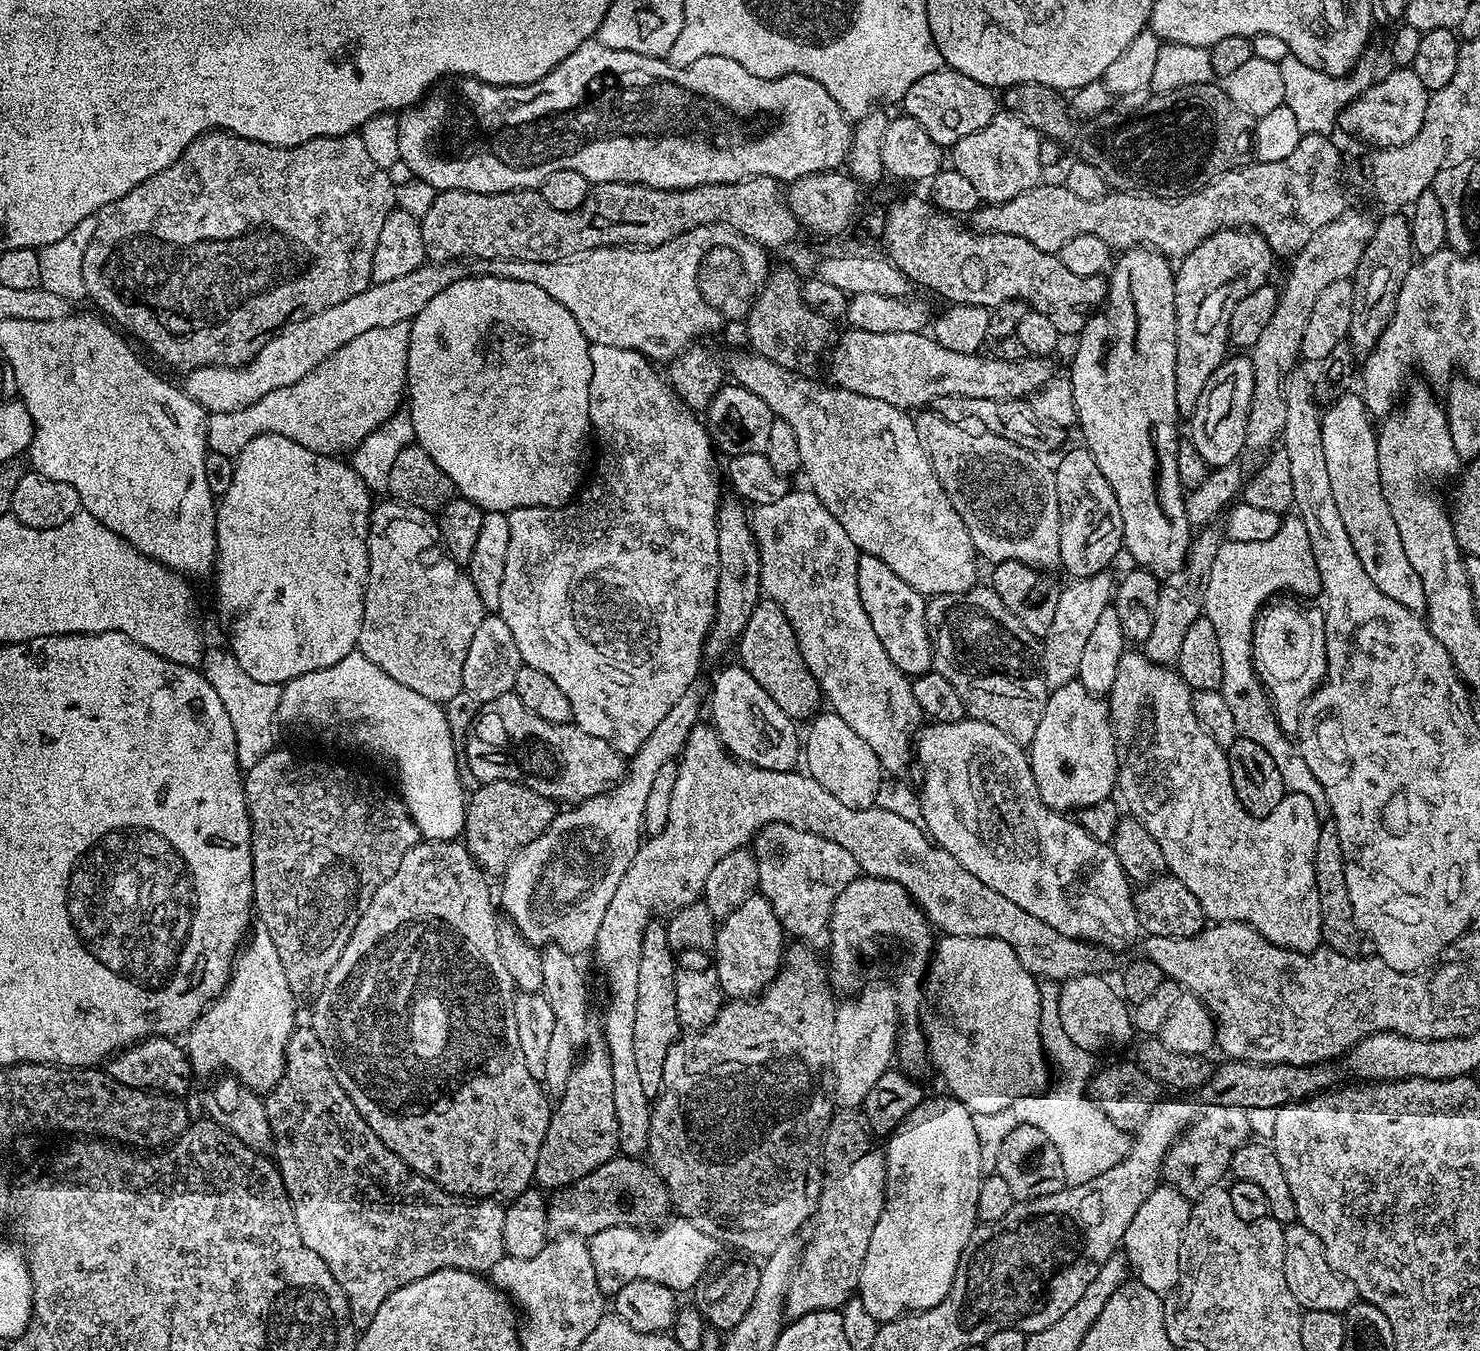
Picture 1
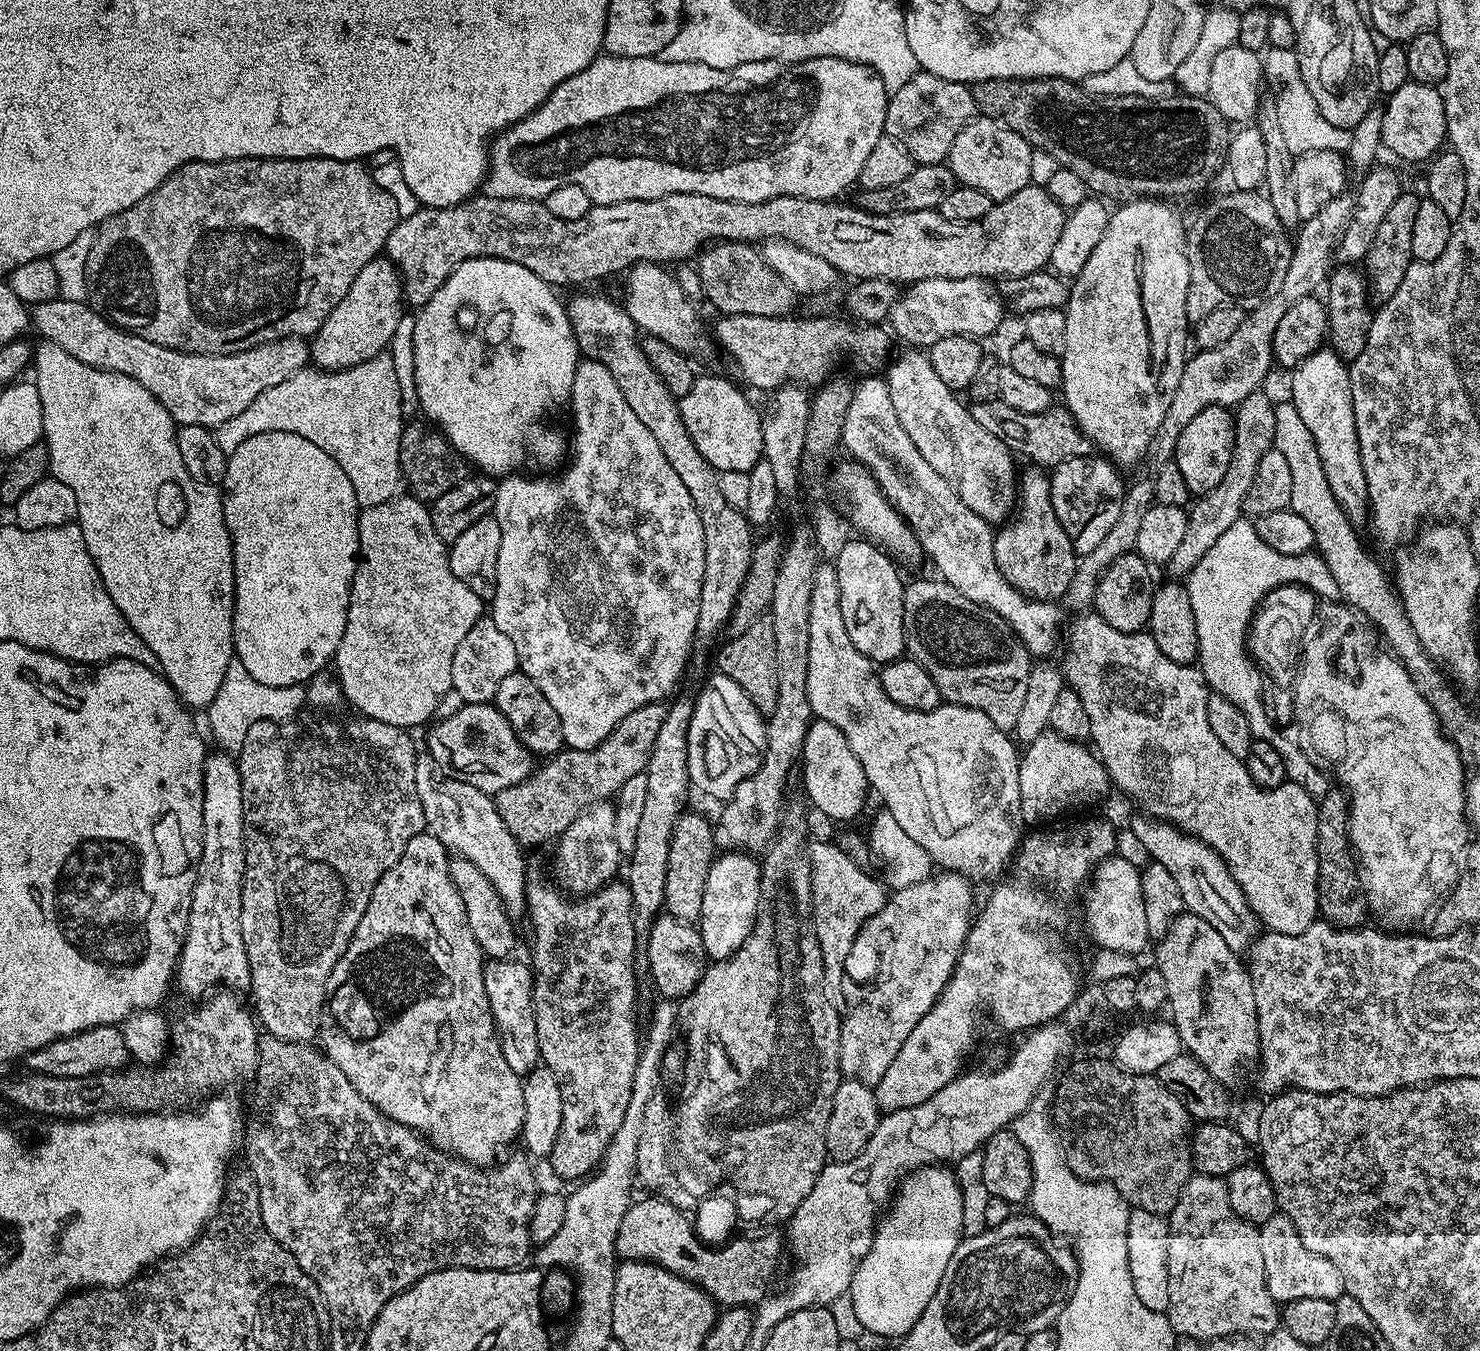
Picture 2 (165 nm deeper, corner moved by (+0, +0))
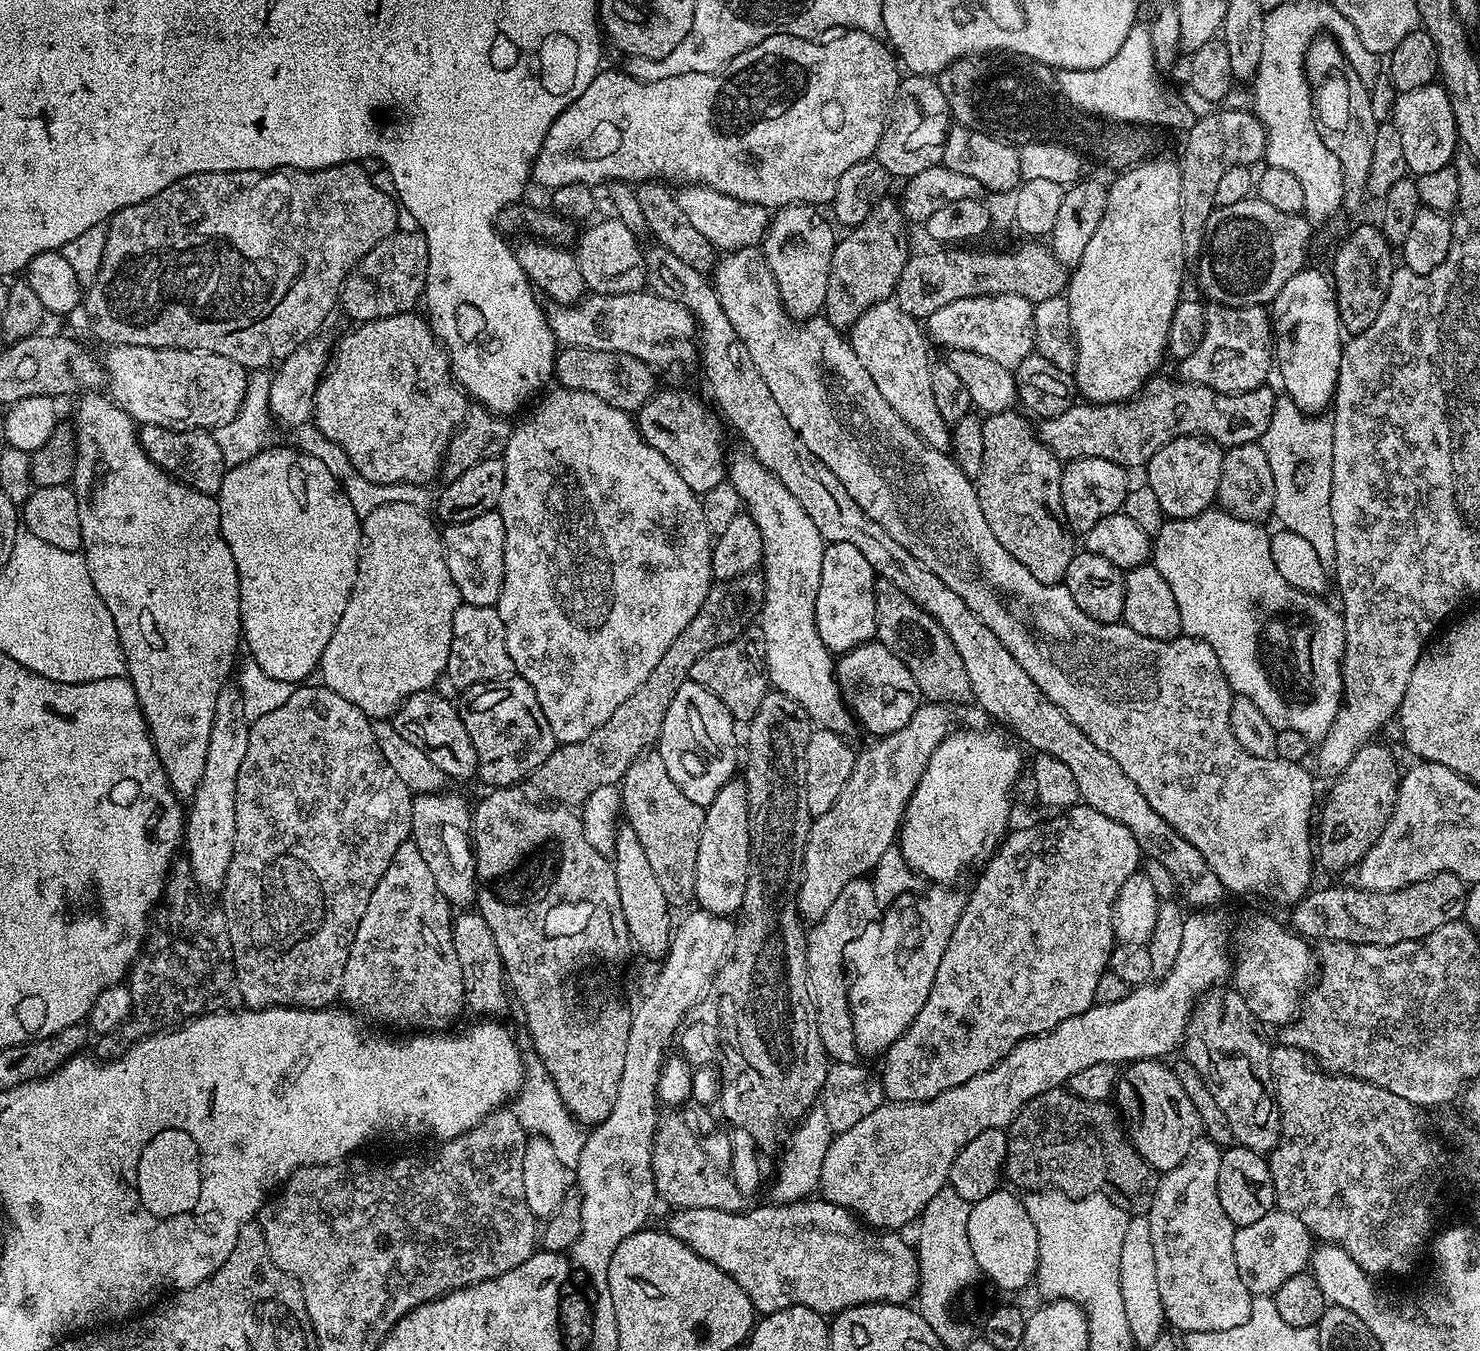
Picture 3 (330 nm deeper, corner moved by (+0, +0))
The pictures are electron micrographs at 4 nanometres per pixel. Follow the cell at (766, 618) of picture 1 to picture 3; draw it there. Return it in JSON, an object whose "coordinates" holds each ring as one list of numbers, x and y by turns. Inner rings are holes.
{"coordinates":[[743,638,728,640,706,650,690,666,688,679,706,686,706,690,720,699,722,706,730,710,733,720,737,722,751,722,762,698,770,690,761,645]]}

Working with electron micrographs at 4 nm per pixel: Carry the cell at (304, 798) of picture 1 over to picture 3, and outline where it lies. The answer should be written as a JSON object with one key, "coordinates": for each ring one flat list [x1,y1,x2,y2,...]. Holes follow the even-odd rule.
{"coordinates":[[304,682,293,687,290,698,282,706,249,723,246,758,242,758,242,766,238,770,234,854,230,858,230,870,226,870,224,879,222,911,230,934,232,961,240,999,249,1009,327,1008,337,1003,348,951,358,930,358,922,362,918,366,902,382,874,386,874,390,858,394,858,394,850,398,850,398,846,402,846,402,842,412,835,413,793,402,782,402,778,398,778,398,774,390,770,386,758,382,758,382,750,372,729,373,721,365,712,358,710,354,702,346,702,342,694,334,694,334,690,324,687,323,683,312,683]]}

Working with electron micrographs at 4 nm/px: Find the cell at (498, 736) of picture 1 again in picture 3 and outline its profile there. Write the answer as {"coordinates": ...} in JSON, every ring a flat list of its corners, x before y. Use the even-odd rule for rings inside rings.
{"coordinates":[[433,690,415,692,404,699,390,723,398,730,398,734,402,734,402,738,406,738,406,742,418,746,418,750,422,750,422,754,426,754,426,758,430,758,430,762,434,762,434,766,438,766,445,777,457,776,464,780,467,776,477,775,476,751,453,701,440,697]]}

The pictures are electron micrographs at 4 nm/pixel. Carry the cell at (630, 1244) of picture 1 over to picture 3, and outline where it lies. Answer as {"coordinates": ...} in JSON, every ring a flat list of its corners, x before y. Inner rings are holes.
{"coordinates":[[809,1198,807,1200,797,1200,791,1204,781,1204,779,1202,767,1202,761,1208,749,1207,741,1212,727,1212,724,1209,686,1209,677,1208,672,1212,673,1216,669,1218,666,1224,666,1230,674,1238,678,1238,690,1246,690,1250,694,1250,694,1254,698,1254,702,1258,714,1262,714,1266,718,1266,718,1270,722,1270,726,1274,730,1274,730,1278,734,1278,734,1282,738,1282,738,1286,742,1286,742,1290,746,1290,746,1298,750,1298,750,1302,756,1307,757,1313,767,1314,777,1312,783,1308,790,1306,806,1306,810,1310,814,1310,819,1316,831,1318,836,1313,853,1308,855,1304,903,1304,907,1305,908,1300,917,1295,920,1290,920,1271,918,1270,918,1258,916,1257,916,1249,911,1243,908,1244,903,1240,901,1233,896,1230,873,1230,867,1226,862,1226,861,1221,851,1212,842,1206,838,1206,834,1202,823,1198]]}

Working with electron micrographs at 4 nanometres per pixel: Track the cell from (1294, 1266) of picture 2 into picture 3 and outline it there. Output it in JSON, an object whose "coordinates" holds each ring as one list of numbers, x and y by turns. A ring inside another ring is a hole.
{"coordinates":[[1274,1210,1250,1226,1236,1229,1234,1234,1234,1262,1238,1262,1238,1278,1253,1297,1272,1296,1282,1282,1309,1267,1314,1251,1314,1237,1308,1227,1289,1212]]}

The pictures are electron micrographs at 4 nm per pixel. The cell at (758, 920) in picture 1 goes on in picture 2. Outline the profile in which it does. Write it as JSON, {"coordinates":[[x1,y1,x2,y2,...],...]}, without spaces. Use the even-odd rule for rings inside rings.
{"coordinates":[[730,850,725,854,715,857,710,866,710,874,706,874,706,890,702,890,702,914,698,921,700,929,700,937,702,938,702,946,704,947,705,957,709,961,729,960,736,951,742,946,742,942,746,942,746,938,750,938,750,930,756,925,756,915,758,914,758,898,760,897,760,865,755,855,749,854,743,850]]}

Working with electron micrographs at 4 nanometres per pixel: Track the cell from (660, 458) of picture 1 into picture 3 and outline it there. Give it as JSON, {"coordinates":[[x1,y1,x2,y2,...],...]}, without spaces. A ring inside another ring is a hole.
{"coordinates":[[555,391,537,406,536,413,529,420,522,421,520,425,517,423,513,427,512,437,502,457,504,481,502,482,502,498,498,511,504,527,504,581,502,582,500,597,494,607,497,614,501,616,502,625,505,626,506,650,509,651,509,656,512,659,515,675,522,677,526,682,530,682,534,694,538,694,538,706,542,706,542,714,546,714,546,722,550,722,550,730,554,734,556,743,561,745,582,742,582,738,590,738,590,734,594,734,594,730,598,730,598,726,602,726,602,722,606,722,606,718,610,718,610,714,614,714,614,710,618,710,618,706,622,706,622,702,626,702,626,698,630,698,630,694,634,694,634,690,638,690,638,686,642,686,642,682,646,682,646,678,650,678,650,670,654,670,654,666,658,666,658,662,662,662,662,654,666,654,666,650,670,650,670,642,674,642,674,638,678,638,678,634,682,634,682,630,686,630,686,626,690,626,690,618,694,618,694,614,698,614,702,602,706,602,708,591,714,587,712,574,714,537,708,531,706,518,702,514,701,497,694,490,690,490,690,486,686,486,686,482,682,482,678,470,674,470,674,466,670,466,670,462,666,462,666,458,662,458,662,454,658,454,658,450,654,450,654,446,650,446,644,441,639,428,636,427,635,419,629,413,602,402,602,398,589,392]]}

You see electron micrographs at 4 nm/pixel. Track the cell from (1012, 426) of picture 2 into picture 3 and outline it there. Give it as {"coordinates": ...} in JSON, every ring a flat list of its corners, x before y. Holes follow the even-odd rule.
{"coordinates":[[1179,382,1168,384,1149,396,1141,395,1127,402,1119,404,1094,404,1091,402,1076,402,1071,408,1062,410,1057,416,1046,416,1039,421,1038,435,1043,444,1062,462,1081,460,1082,458,1106,458,1125,470,1132,468,1143,469,1166,442,1174,442,1183,436,1199,436,1201,434,1225,449,1233,448,1239,444,1255,444,1263,438,1267,426,1270,424,1271,414,1277,393,1272,393,1268,386,1246,390,1245,392,1216,392,1201,384]]}

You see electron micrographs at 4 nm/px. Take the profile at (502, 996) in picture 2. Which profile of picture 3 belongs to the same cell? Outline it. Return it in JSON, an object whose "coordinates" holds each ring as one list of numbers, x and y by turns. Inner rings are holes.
{"coordinates":[[460,910,455,913,452,922,452,941,454,942,454,954,458,954,458,966,462,966,462,986,464,987,464,1003,469,1009,473,1008,484,1018,499,1017,499,1012,504,1012,510,1004,510,989,504,975,504,963,498,954,498,946,494,946,494,936,490,934,490,928,476,910]]}

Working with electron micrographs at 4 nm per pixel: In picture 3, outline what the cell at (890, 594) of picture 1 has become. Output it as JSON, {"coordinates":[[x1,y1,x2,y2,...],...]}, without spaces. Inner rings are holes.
{"coordinates":[[850,542,825,543,822,570,816,591,816,629,833,654,843,654,876,635,876,571]]}

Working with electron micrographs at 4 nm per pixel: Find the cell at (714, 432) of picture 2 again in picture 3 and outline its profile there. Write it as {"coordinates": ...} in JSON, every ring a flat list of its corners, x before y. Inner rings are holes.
{"coordinates":[[664,390,657,391,634,416,636,427,644,441,654,446,654,450,658,450,658,454,662,454,662,458,666,458,666,462,670,462,670,466,678,470,682,482,686,482,686,486,690,486,690,490,698,494,714,490,714,486,725,483,726,480,721,421,713,416,706,409,699,408,690,397,683,396,680,392]]}

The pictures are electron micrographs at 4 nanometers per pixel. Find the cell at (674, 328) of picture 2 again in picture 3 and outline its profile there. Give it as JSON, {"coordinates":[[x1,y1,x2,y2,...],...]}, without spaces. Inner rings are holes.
{"coordinates":[[601,219,596,223,581,236,580,245,574,248,576,261,582,270,585,289,597,296,617,296,641,291,643,284,640,283,643,282,644,276,646,280,649,275,645,249,622,222]]}

